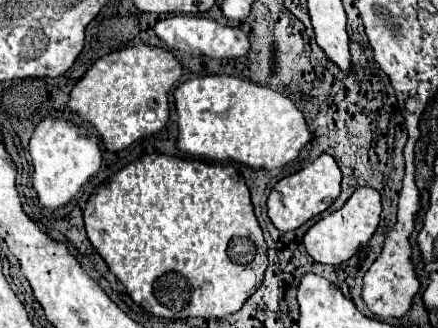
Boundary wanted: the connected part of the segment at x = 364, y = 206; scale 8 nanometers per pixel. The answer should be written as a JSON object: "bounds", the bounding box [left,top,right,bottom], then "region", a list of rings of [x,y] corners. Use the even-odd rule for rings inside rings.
{"bounds":[304,187,382,265],"region":[[[362,187],[356,189],[354,195],[346,201],[346,205],[320,219],[318,223],[314,223],[308,233],[304,235],[304,247],[308,251],[308,255],[318,261],[318,263],[326,263],[326,265],[340,265],[344,261],[348,261],[352,255],[356,255],[362,247],[366,247],[370,243],[370,237],[374,235],[378,223],[380,223],[380,213],[382,213],[382,205],[380,205],[380,195],[378,191],[370,189],[370,187]]]}

